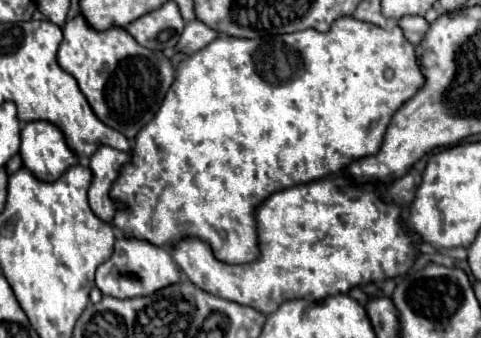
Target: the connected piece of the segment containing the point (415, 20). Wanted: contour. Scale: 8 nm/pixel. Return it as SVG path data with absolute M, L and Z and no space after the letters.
M402 17L400 21L396 21L396 25L404 31L404 37L412 45L418 45L422 41L424 33L428 31L428 23L424 17Z

